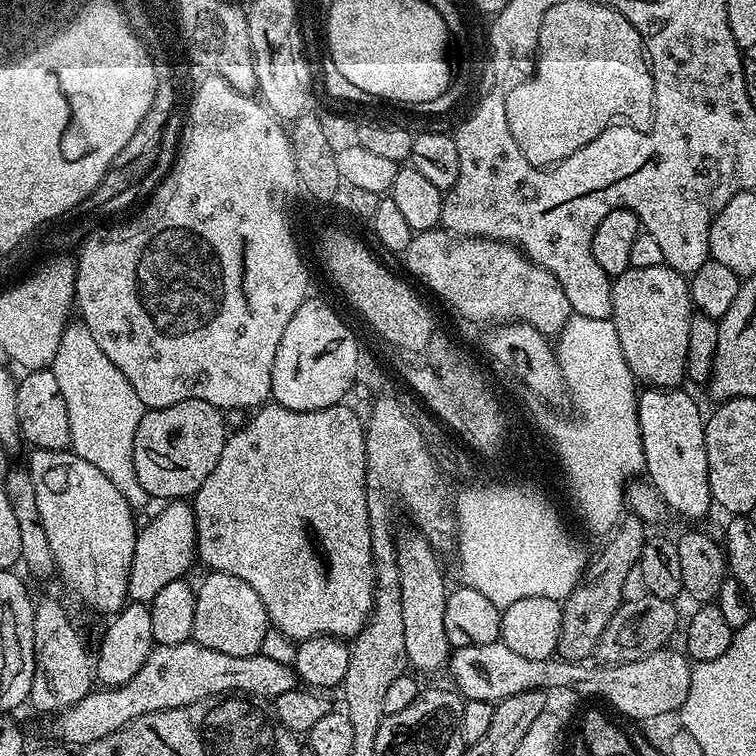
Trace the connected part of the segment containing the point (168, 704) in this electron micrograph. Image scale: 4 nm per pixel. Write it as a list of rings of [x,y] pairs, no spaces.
[[[195,642],[174,646],[156,644],[146,662],[142,662],[142,670],[138,670],[130,682],[119,684],[117,688],[101,687],[101,692],[92,690],[80,702],[55,713],[52,736],[56,740],[53,741],[64,746],[83,746],[98,742],[98,738],[106,738],[114,730],[126,726],[126,722],[134,722],[134,718],[142,718],[158,710],[174,710],[178,706],[190,706],[190,702],[229,694],[243,694],[249,698],[275,698],[297,688],[295,667],[274,662],[274,658],[266,658],[263,654],[218,654],[218,650],[210,650]]]

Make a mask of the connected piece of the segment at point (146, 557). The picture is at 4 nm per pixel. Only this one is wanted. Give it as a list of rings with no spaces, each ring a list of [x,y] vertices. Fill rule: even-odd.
[[[168,502],[148,525],[136,533],[133,561],[129,568],[129,586],[127,599],[132,602],[151,602],[154,594],[170,582],[187,577],[188,567],[196,554],[196,519],[192,505],[188,502]]]

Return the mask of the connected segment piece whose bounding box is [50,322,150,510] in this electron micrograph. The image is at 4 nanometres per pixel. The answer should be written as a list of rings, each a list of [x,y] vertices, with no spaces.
[[[69,322],[62,330],[62,342],[54,354],[50,371],[58,382],[62,398],[66,398],[66,414],[70,414],[71,451],[96,466],[114,482],[119,493],[133,510],[139,510],[150,497],[142,490],[138,474],[134,474],[134,430],[146,411],[134,394],[134,386],[126,382],[126,374],[102,354],[102,346],[94,342],[94,334],[83,322]]]

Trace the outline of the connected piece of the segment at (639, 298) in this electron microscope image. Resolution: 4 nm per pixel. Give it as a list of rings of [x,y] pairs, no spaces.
[[[659,264],[645,268],[628,268],[611,281],[613,310],[612,328],[618,330],[618,342],[633,376],[648,388],[676,390],[686,380],[686,345],[690,342],[690,322],[694,315],[690,284],[683,275]]]

